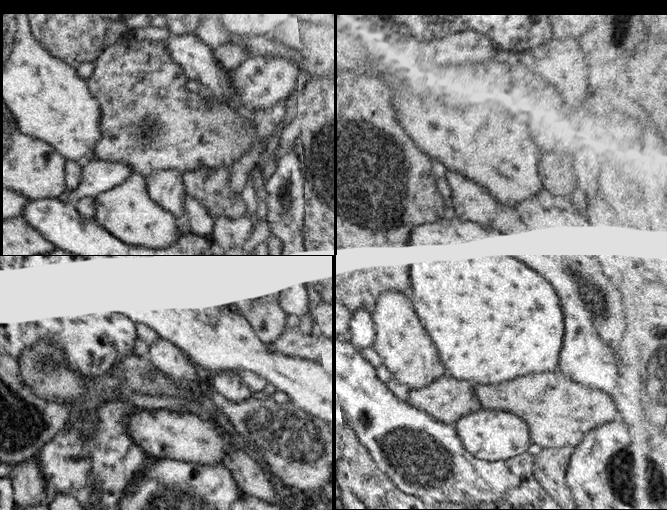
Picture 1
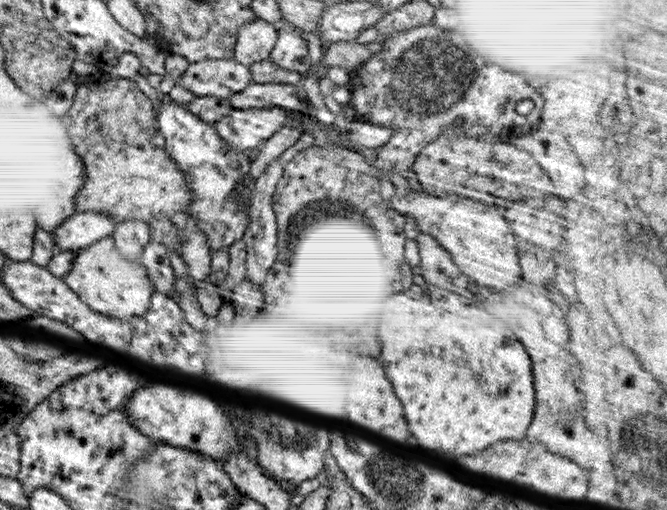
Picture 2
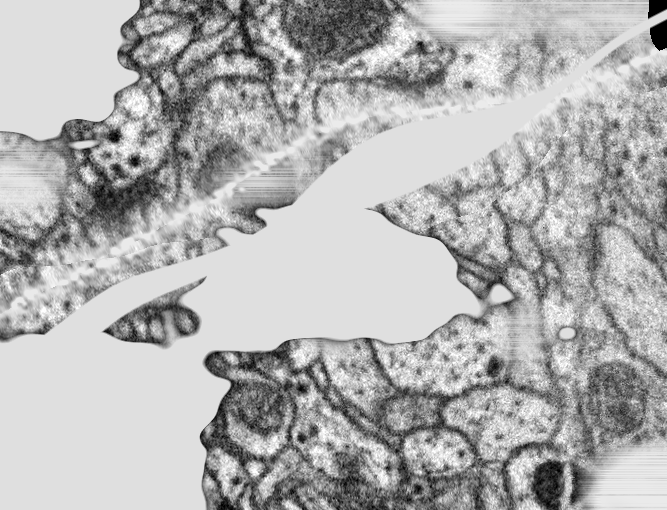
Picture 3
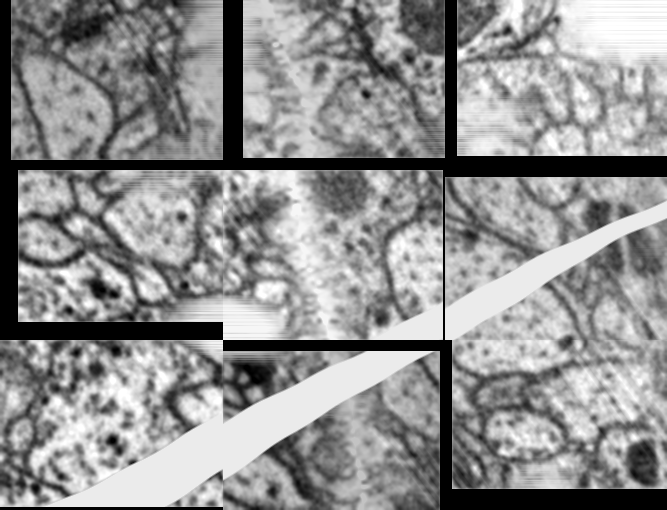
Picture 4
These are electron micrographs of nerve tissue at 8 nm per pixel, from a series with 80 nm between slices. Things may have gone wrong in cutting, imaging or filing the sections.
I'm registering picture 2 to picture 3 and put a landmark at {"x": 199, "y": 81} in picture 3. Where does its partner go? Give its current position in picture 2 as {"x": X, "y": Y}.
{"x": 298, "y": 150}

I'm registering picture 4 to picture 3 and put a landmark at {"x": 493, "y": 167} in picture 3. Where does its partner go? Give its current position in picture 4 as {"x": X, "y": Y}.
{"x": 563, "y": 98}

